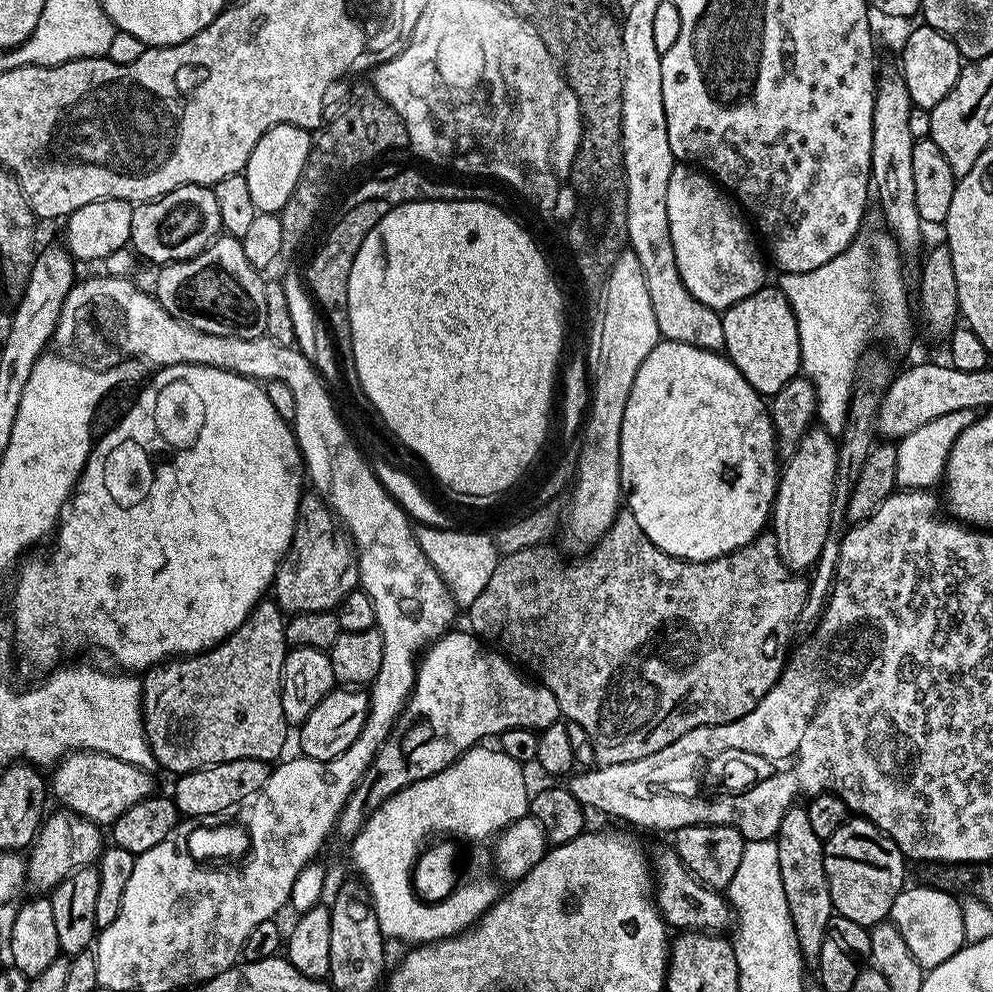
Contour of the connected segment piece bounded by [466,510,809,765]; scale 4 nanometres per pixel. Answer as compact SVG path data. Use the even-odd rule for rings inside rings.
M621 510L616 513L616 520L610 526L610 530L606 530L603 538L596 541L589 551L593 552L585 560L580 560L577 564L563 564L556 557L555 550L548 547L537 546L501 555L490 582L486 583L482 594L479 594L473 604L466 608L466 614L472 623L471 631L481 641L500 640L499 647L515 657L521 665L524 663L533 672L531 675L538 678L539 683L550 690L550 694L554 694L561 717L565 721L578 722L578 726L582 726L582 730L590 734L597 765L641 760L670 746L690 730L708 728L711 724L734 722L750 714L750 710L754 710L754 706L758 706L758 702L762 702L765 694L775 686L790 655L788 643L792 640L792 631L801 623L800 615L809 587L809 581L803 575L794 575L784 565L778 554L775 536L761 534L738 551L720 556L716 560L683 560L658 550L658 546L654 546L654 542L650 542L650 538L642 534L638 518L634 518L632 512Z

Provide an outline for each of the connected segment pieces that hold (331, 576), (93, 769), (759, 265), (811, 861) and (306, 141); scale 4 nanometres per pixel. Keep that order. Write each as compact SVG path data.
M312 490L305 491L300 497L292 545L276 571L274 599L280 611L293 616L331 612L346 594L357 591L359 582L360 563L352 537L337 523L336 513L325 504L323 496Z
M73 750L63 757L51 772L51 795L55 799L57 796L65 809L77 812L99 826L111 826L122 813L130 810L130 806L138 806L138 802L148 799L154 792L153 773L149 769L122 762L122 758L114 758L101 752Z
M676 162L667 187L666 203L678 274L698 302L723 310L765 287L765 257L748 233L749 221L711 176L695 166Z
M798 804L788 808L774 839L778 848L778 865L786 893L786 906L790 906L790 918L796 927L800 955L808 962L819 961L824 930L834 915L829 883L826 881L823 841L811 828L807 809Z
M279 124L266 130L266 134L258 138L258 146L254 146L242 173L257 212L279 214L286 206L286 202L290 202L290 194L294 194L299 175L306 166L313 139L313 133L309 129L299 128L293 124Z

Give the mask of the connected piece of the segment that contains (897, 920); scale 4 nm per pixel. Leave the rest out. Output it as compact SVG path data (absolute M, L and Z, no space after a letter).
M905 887L894 900L889 919L906 940L909 955L924 970L937 968L942 962L948 961L966 942L961 901L938 888Z

